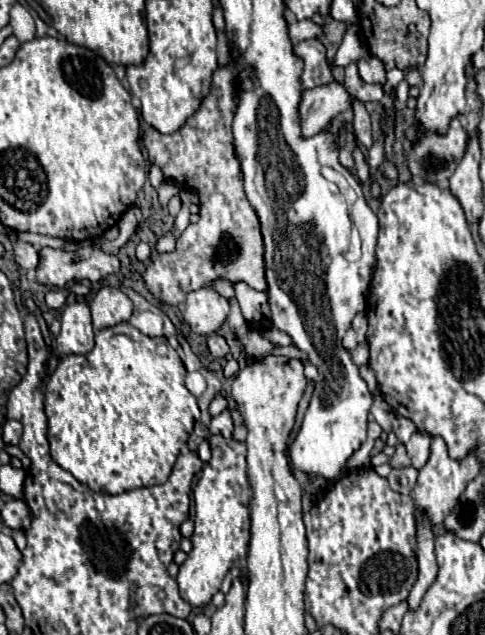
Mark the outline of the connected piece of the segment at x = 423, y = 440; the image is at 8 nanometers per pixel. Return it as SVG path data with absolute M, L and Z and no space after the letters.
M415 432L407 442L407 454L411 458L413 468L423 468L425 460L429 458L429 434Z

